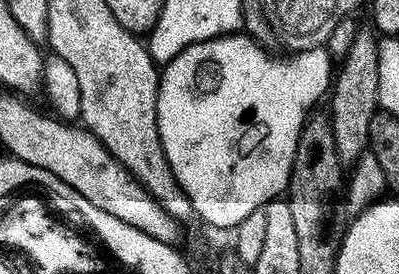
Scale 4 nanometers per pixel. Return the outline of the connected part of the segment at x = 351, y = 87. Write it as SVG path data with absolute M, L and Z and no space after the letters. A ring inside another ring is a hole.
M361 27L354 38L354 46L342 57L341 66L330 89L332 96L332 133L341 165L352 166L368 148L370 118L378 110L378 36L371 27Z

